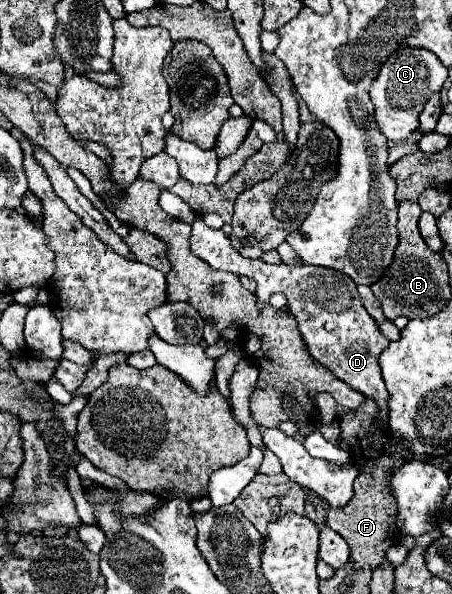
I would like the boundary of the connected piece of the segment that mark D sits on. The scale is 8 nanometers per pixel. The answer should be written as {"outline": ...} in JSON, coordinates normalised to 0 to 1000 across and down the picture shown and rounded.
{"outline":[[[436,364],[423,380],[420,418],[438,434],[447,434],[473,455],[540,461],[566,471],[571,512],[593,512],[606,492],[628,495],[637,505],[637,522],[659,542],[659,556],[677,576],[686,599],[704,613],[726,620],[748,640],[765,643],[788,660],[805,663],[810,670],[823,670],[836,680],[836,700],[832,700],[836,710],[823,714],[823,721],[814,721],[810,731],[814,747],[823,747],[823,741],[832,741],[832,724],[858,721],[858,660],[841,630],[836,599],[863,579],[863,572],[841,562],[832,542],[823,539],[823,532],[814,532],[810,519],[796,512],[796,495],[788,488],[788,478],[757,458],[743,458],[735,451],[637,448],[637,444],[606,448],[580,438],[540,434],[509,414],[504,397],[489,386],[460,384],[445,364],[442,367]]]}

